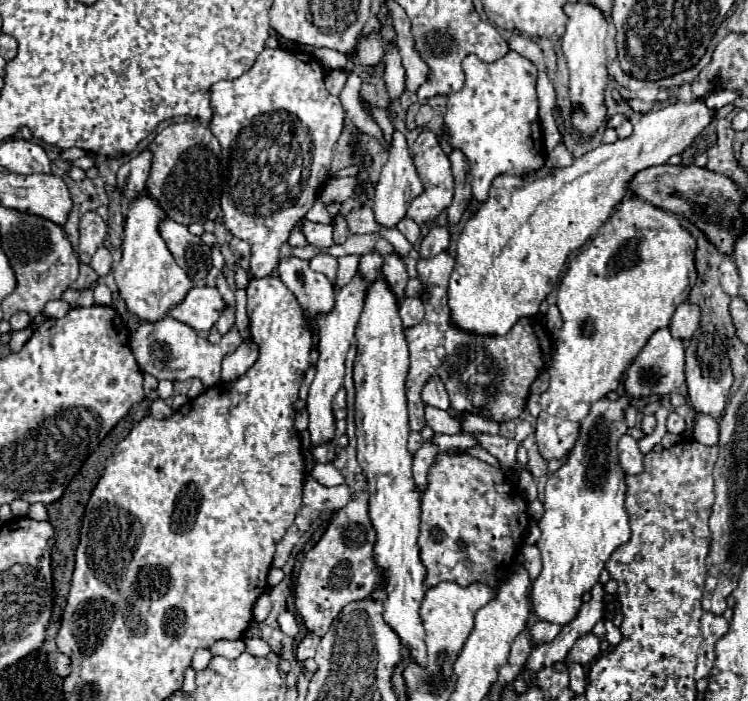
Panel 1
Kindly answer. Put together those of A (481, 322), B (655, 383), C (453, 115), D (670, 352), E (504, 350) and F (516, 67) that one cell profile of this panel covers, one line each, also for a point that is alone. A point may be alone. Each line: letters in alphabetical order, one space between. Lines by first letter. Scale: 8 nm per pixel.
A
B D
C F
E

